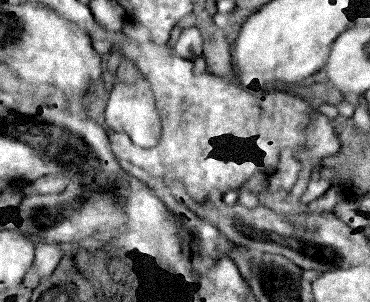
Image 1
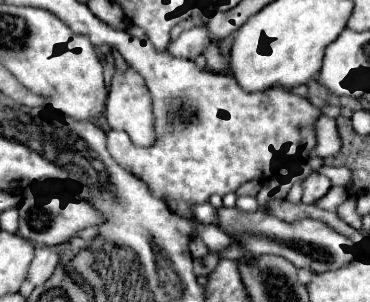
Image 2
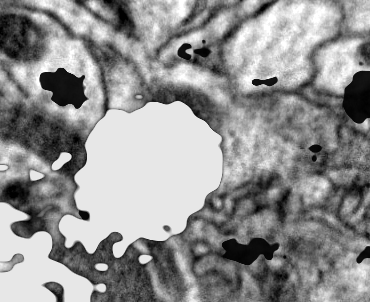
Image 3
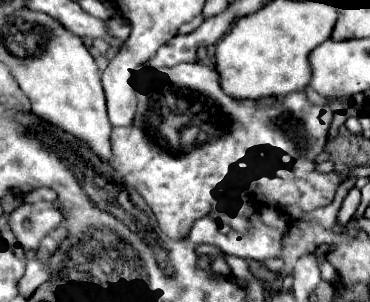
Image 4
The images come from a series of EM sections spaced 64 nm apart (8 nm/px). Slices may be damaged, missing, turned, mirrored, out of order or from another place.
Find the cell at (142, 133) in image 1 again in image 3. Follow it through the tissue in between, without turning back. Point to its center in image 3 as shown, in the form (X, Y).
(125, 94)

